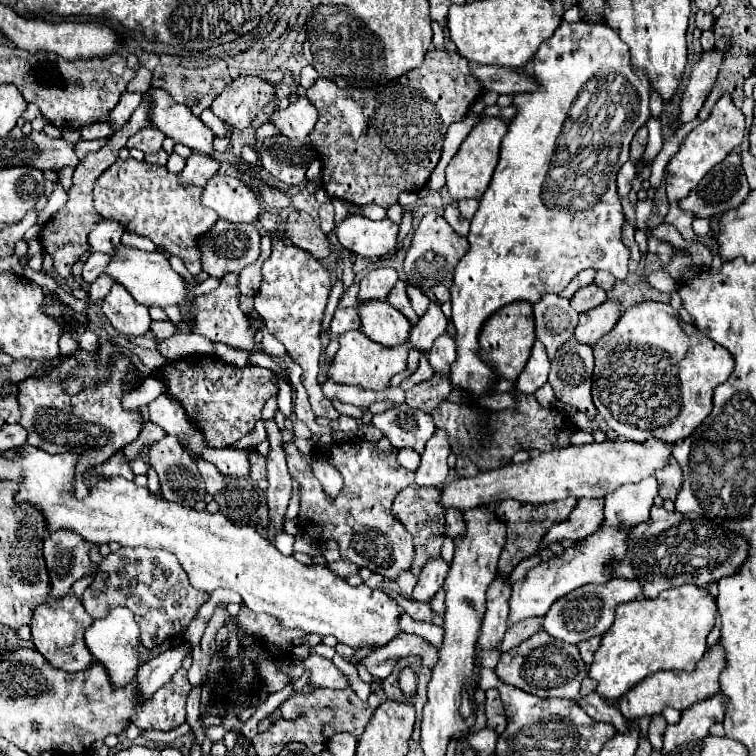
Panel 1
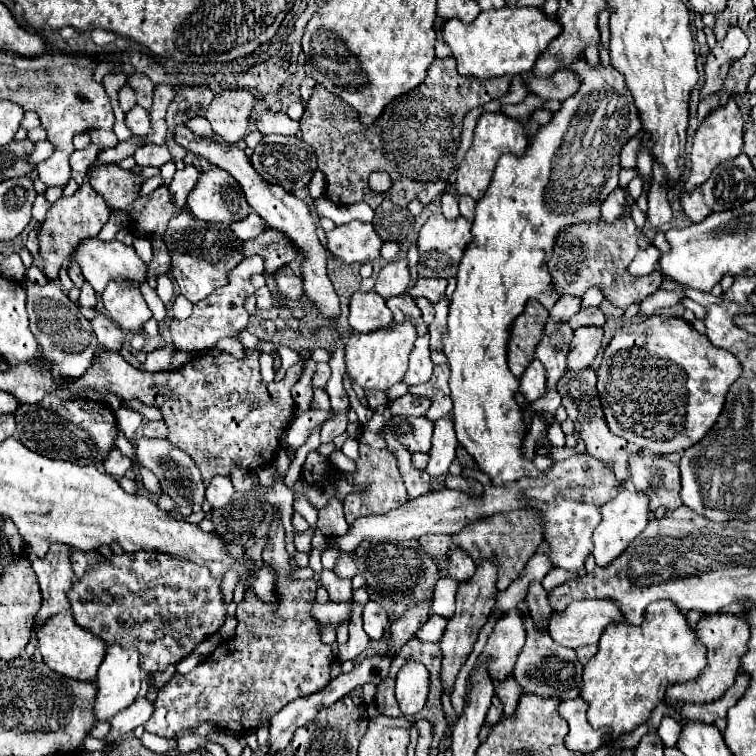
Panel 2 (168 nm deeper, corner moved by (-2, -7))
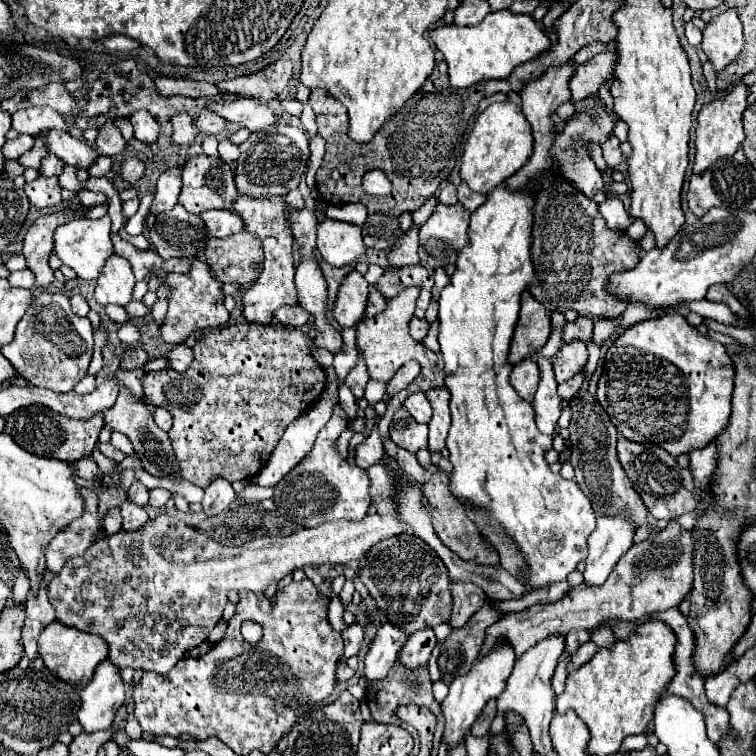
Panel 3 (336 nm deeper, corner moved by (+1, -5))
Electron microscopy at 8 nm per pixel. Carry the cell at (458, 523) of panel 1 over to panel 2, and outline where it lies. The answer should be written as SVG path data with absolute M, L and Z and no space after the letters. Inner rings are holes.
M452 549L448 563L450 563L448 565L448 575L454 577L458 583L464 581L464 579L470 579L474 569L476 569L470 555L466 551L462 551L462 549Z

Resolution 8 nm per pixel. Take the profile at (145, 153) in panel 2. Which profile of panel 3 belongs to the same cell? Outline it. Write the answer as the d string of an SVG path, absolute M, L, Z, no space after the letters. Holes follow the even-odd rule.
M125 157L123 165L119 169L119 175L123 177L125 183L135 185L145 175L145 161L141 161L137 157Z

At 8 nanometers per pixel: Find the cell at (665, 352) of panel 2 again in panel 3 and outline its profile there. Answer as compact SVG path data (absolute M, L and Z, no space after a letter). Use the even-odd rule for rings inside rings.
M667 311L653 319L631 325L615 339L605 355L597 399L623 437L635 443L663 447L667 453L677 457L707 447L707 443L711 443L711 439L715 439L723 427L727 427L733 379L735 369L727 349L721 343L699 335L699 331L691 327L677 311Z

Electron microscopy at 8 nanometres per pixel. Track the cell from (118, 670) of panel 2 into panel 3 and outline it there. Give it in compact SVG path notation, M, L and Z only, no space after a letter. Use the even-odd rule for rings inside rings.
M109 659L103 661L91 683L81 691L81 707L77 721L83 727L83 733L105 731L113 725L117 709L125 703L125 683L119 677L119 667Z

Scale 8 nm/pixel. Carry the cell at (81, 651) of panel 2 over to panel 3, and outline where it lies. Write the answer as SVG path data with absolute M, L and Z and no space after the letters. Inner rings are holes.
M53 621L39 635L39 657L43 659L45 667L73 687L75 685L85 687L91 681L91 677L95 673L95 667L101 661L105 661L107 655L109 655L109 647L103 639L99 639L97 635L91 635L91 633L83 633L75 627L67 627L59 621Z

